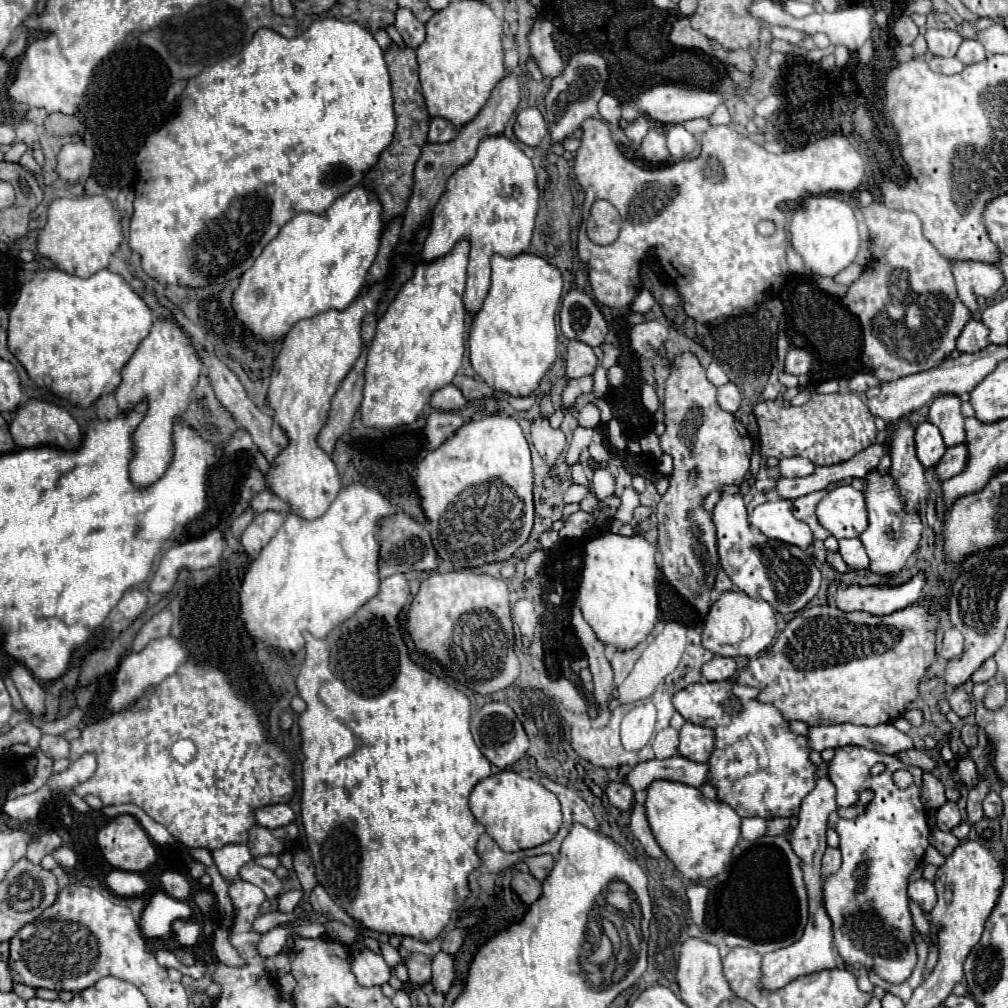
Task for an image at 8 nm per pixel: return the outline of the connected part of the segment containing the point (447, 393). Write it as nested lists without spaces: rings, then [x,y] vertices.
[[[447,385],[431,397],[431,407],[441,411],[461,411],[465,405],[467,405],[467,399],[455,385]]]

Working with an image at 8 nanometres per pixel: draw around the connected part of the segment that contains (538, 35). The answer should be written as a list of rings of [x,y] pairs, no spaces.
[[[547,19],[535,21],[535,25],[533,25],[531,33],[529,33],[531,55],[537,61],[541,73],[545,77],[553,77],[553,75],[559,75],[563,71],[563,59],[555,51],[551,33],[553,33],[553,25]]]

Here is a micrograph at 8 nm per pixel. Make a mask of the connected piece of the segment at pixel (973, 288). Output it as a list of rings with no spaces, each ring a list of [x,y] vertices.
[[[953,261],[953,275],[957,283],[957,293],[969,311],[977,309],[977,297],[993,297],[1005,283],[999,267],[991,267],[979,261]]]

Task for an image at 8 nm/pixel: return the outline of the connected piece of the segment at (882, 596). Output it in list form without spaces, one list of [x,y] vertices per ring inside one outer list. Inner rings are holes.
[[[915,575],[901,587],[859,587],[835,581],[829,587],[829,603],[843,611],[867,611],[873,615],[887,615],[897,609],[913,605],[925,585],[925,575]]]

